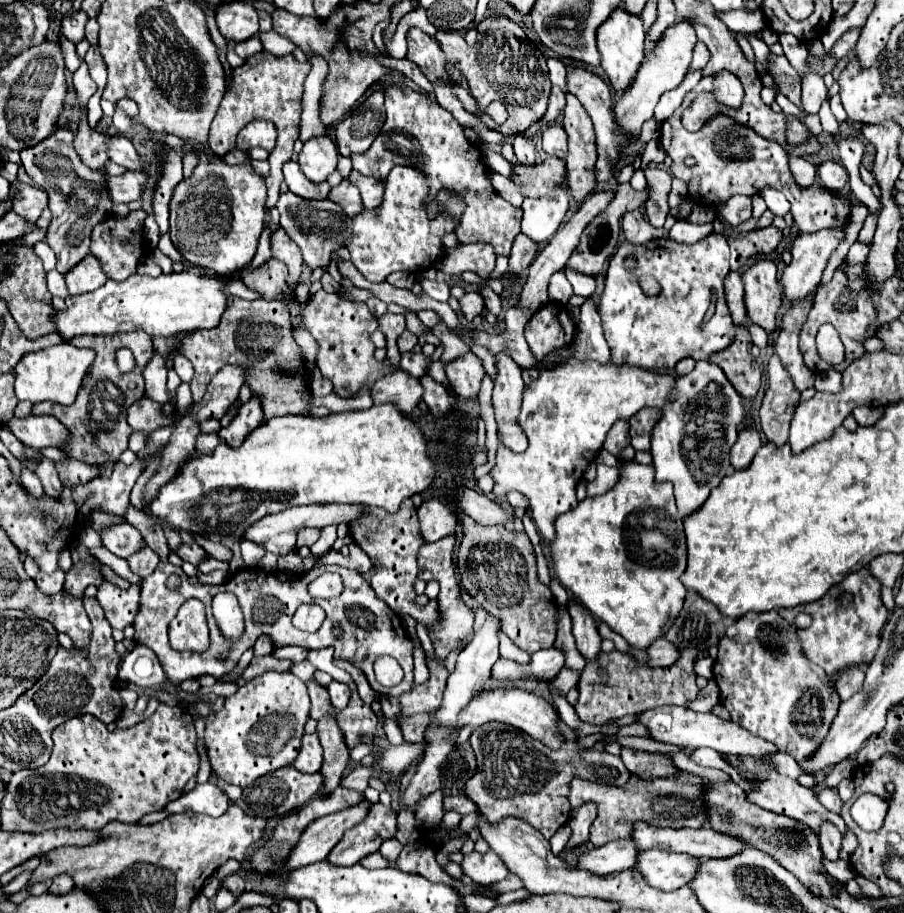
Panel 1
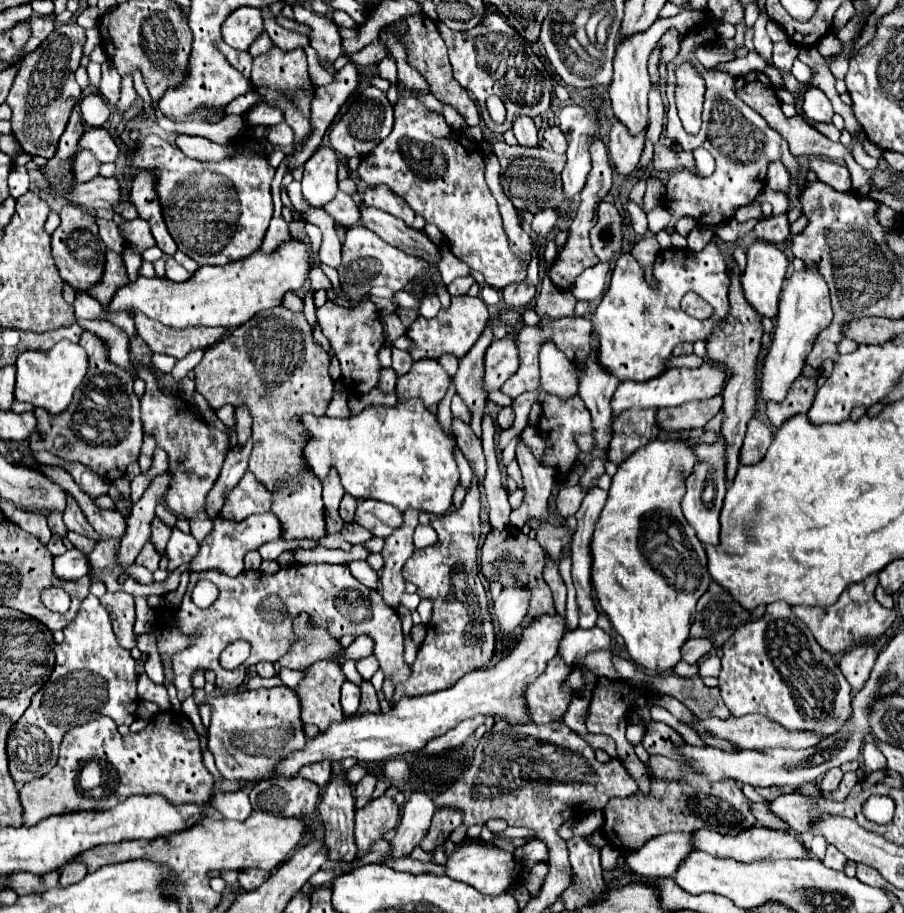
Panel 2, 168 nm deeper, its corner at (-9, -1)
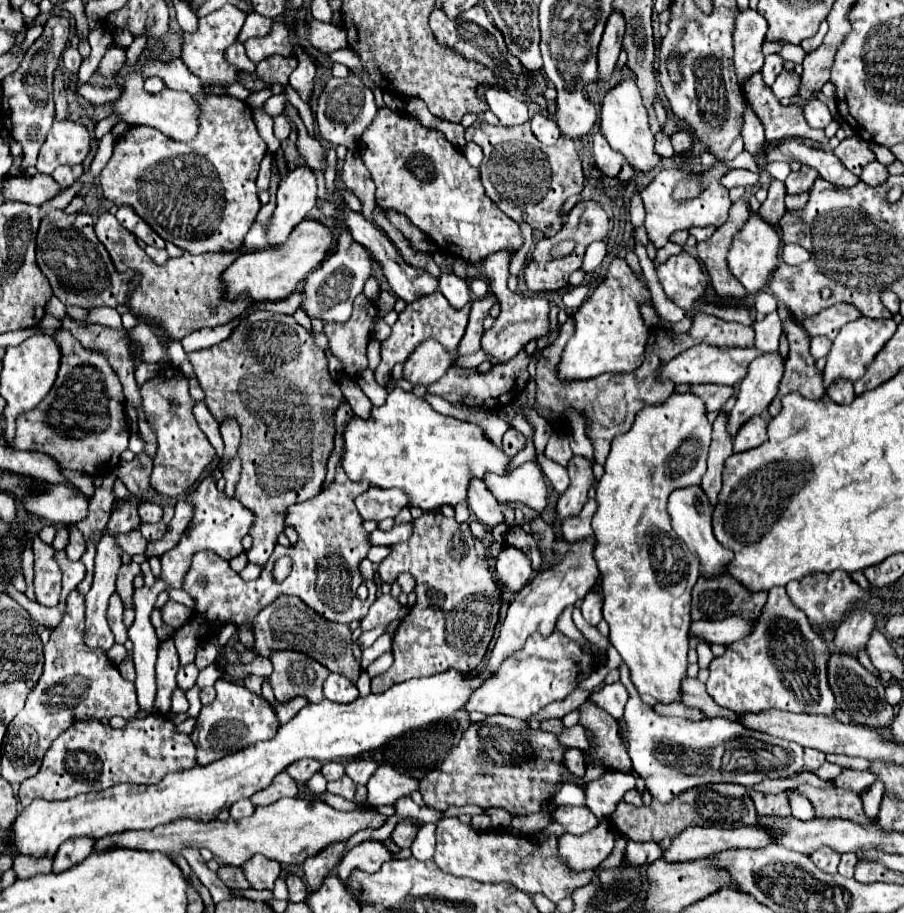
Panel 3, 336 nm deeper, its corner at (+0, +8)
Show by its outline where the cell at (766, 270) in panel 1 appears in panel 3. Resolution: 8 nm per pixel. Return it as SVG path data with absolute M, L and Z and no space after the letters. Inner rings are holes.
M750 215L746 225L742 227L742 231L734 237L732 249L728 253L728 267L730 267L732 275L746 287L748 293L756 295L768 285L778 263L780 263L780 237L778 237L778 233L774 231L772 225L762 221L758 215Z

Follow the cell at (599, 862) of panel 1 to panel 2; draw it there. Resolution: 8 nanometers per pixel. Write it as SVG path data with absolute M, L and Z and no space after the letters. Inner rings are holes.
M663 834L649 840L647 846L627 852L623 858L639 876L671 878L679 862L693 850L693 834Z

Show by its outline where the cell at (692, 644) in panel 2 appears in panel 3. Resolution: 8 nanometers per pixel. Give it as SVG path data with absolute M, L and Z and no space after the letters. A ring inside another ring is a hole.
M728 617L722 621L694 621L690 625L690 635L698 637L700 641L726 645L742 639L750 631L750 625L752 621L740 617Z

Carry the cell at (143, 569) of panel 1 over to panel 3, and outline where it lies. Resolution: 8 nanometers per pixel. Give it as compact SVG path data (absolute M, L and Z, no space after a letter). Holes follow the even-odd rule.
M138 529L126 533L126 535L116 535L120 547L132 557L132 555L138 555L138 553L146 553L146 547L148 547L148 541L142 537L142 533Z

